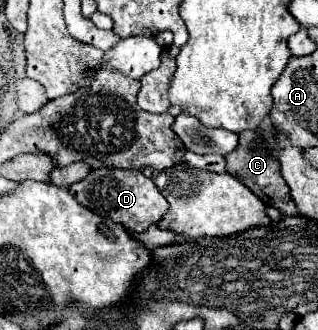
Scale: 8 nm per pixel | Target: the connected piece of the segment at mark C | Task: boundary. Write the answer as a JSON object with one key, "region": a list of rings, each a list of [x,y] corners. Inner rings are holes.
{"region":[[[262,127],[254,131],[242,131],[238,137],[240,137],[238,147],[232,153],[228,153],[228,157],[224,157],[226,171],[234,175],[240,183],[244,183],[266,205],[276,207],[284,215],[298,215],[298,209],[290,197],[290,189],[280,173],[280,161],[278,161],[280,145],[276,145],[276,137],[272,137],[272,133],[268,133]]]}

